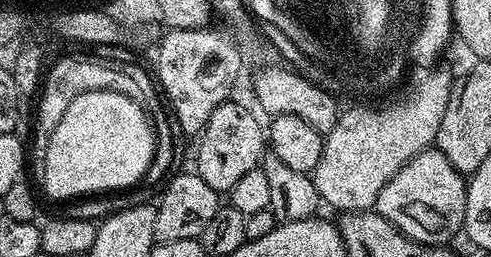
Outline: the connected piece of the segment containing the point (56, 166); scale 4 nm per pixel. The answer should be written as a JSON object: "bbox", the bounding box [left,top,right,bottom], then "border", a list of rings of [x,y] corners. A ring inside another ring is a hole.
{"bbox":[42,92,155,200],"border":[[[84,92],[68,104],[68,112],[60,116],[60,124],[45,139],[46,155],[42,158],[42,186],[50,198],[78,200],[83,196],[97,196],[134,186],[145,179],[146,171],[155,155],[155,129],[140,104],[120,92]]]}

